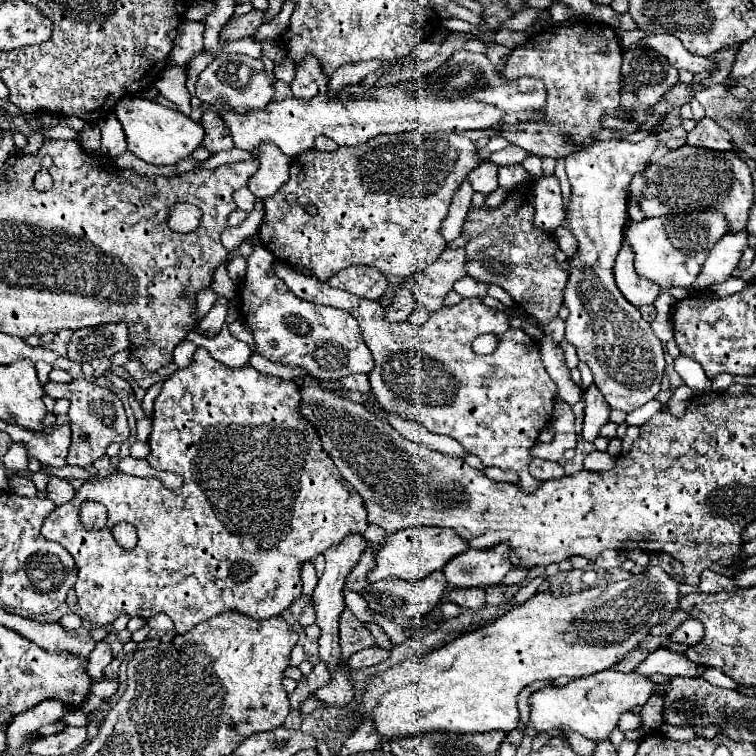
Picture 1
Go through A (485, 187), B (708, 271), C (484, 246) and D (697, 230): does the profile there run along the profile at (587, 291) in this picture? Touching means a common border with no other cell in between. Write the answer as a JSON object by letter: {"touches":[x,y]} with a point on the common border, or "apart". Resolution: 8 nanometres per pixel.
{"A":"apart","B":"apart","C":{"touches":[564,287]},"D":{"touches":[656,335]}}

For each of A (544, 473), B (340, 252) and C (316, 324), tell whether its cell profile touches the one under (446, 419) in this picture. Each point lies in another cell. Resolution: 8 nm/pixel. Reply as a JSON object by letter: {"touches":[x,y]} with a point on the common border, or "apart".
{"A":{"touches":[531,474]},"B":{"touches":[285,263]},"C":{"touches":[331,307]}}

